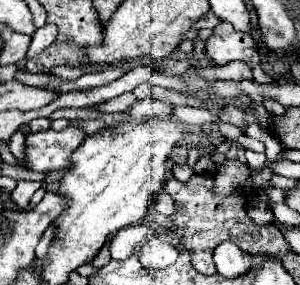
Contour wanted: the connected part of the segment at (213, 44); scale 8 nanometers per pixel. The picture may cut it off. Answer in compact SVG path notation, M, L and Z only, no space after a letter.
M224 21L206 41L206 55L214 61L214 65L226 65L236 59L248 63L252 69L260 65L260 47L252 35L238 33Z

